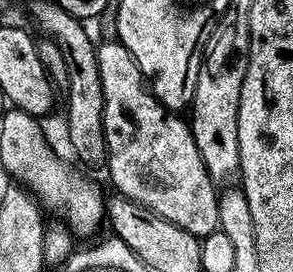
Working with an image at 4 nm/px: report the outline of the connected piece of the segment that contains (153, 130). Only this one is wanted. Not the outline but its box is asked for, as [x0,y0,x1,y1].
[97,40,222,240]

